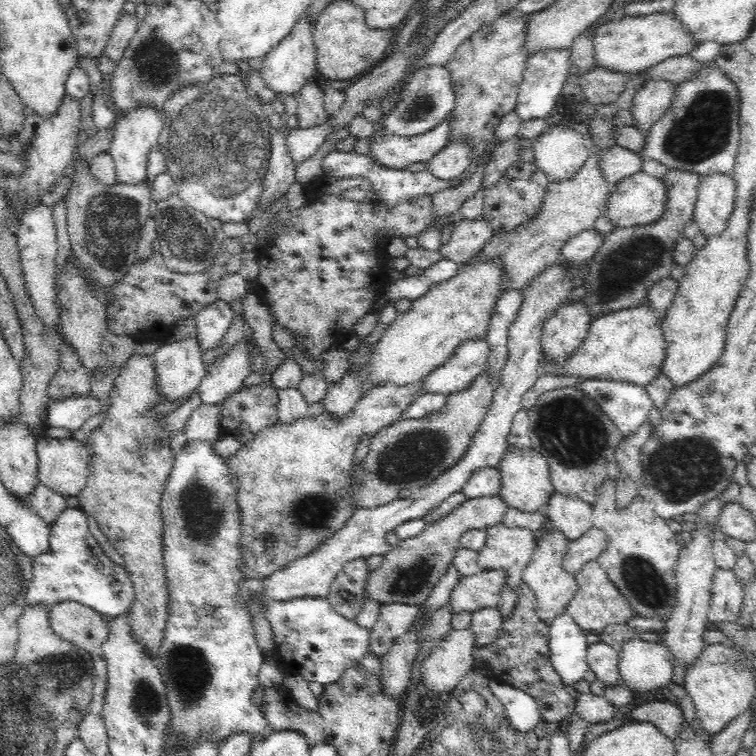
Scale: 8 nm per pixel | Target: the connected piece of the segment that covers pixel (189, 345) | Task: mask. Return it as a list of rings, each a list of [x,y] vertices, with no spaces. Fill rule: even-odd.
[[[199,338],[174,341],[153,355],[159,388],[168,402],[190,397],[203,382],[206,364],[202,361],[203,342]]]

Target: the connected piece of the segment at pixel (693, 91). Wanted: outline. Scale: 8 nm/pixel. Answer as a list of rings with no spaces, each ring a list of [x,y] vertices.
[[[713,60],[703,65],[704,70],[700,69],[690,80],[679,82],[675,86],[676,92],[670,110],[649,128],[645,135],[645,145],[638,155],[643,160],[661,162],[674,171],[698,173],[700,176],[726,172],[728,176],[733,176],[740,144],[740,97],[732,81],[713,66]]]

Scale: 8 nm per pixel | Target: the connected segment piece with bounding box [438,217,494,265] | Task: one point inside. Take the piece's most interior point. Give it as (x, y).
(468, 236)

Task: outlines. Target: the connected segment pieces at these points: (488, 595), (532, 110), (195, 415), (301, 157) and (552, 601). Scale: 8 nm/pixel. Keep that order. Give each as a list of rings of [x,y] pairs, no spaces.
[[[506,569],[484,570],[472,576],[461,577],[450,592],[447,603],[453,614],[497,607],[505,586]]]
[[[570,48],[564,50],[538,50],[527,58],[527,67],[524,69],[523,82],[519,86],[518,99],[516,99],[516,114],[521,122],[534,120],[534,118],[546,119],[549,117],[556,99],[566,82],[573,73]]]
[[[201,403],[191,412],[191,416],[185,424],[183,435],[186,437],[186,444],[198,443],[199,441],[208,441],[214,443],[220,435],[220,426],[218,426],[218,415],[221,409],[221,403],[207,405]]]
[[[327,122],[309,129],[291,128],[287,134],[287,148],[295,164],[302,164],[304,160],[310,158],[315,153],[316,147],[321,145],[330,133],[332,128]]]
[[[550,529],[540,536],[531,561],[523,570],[523,582],[532,588],[533,595],[536,596],[536,613],[540,620],[546,621],[548,626],[556,616],[560,616],[567,610],[568,602],[576,595],[579,588],[575,575],[563,568],[563,558],[569,544],[569,540],[559,529]]]

